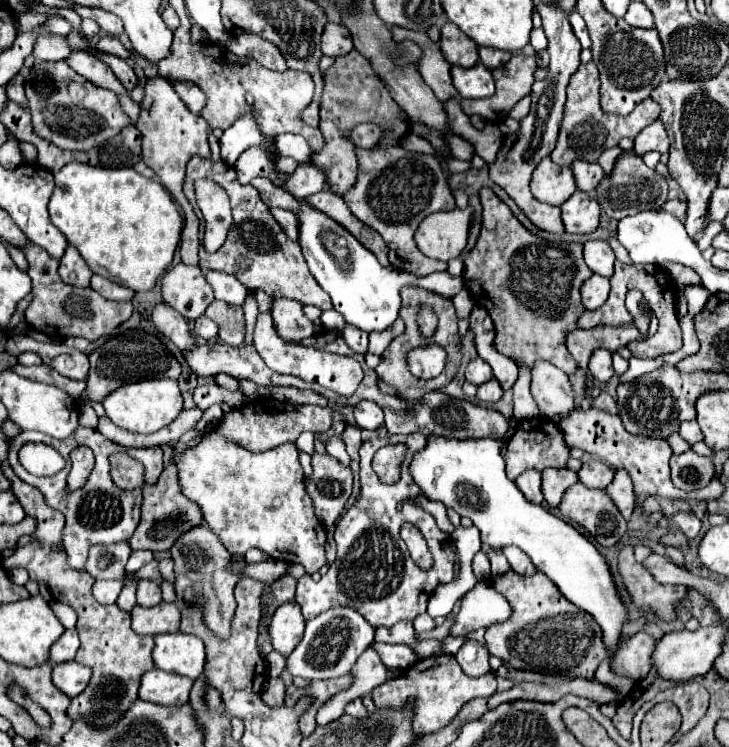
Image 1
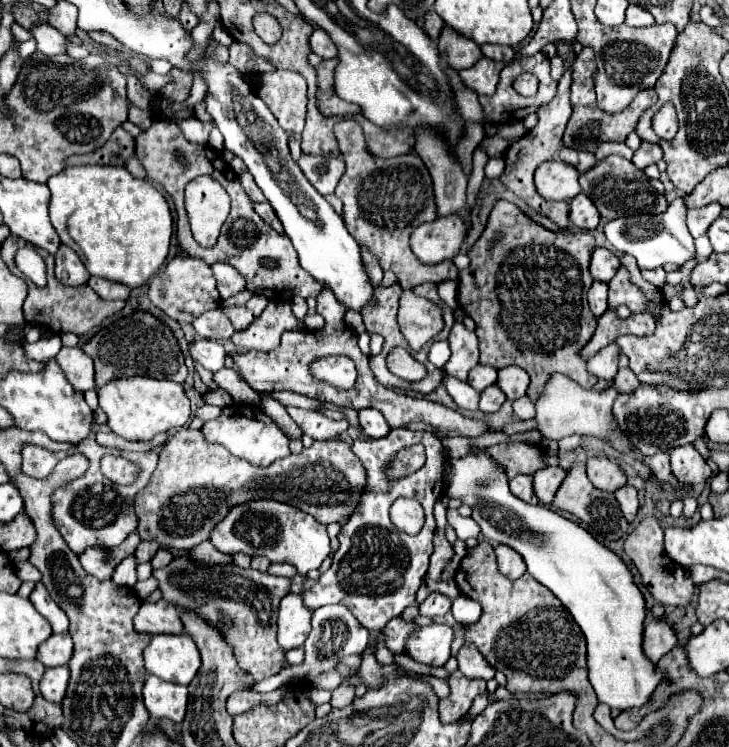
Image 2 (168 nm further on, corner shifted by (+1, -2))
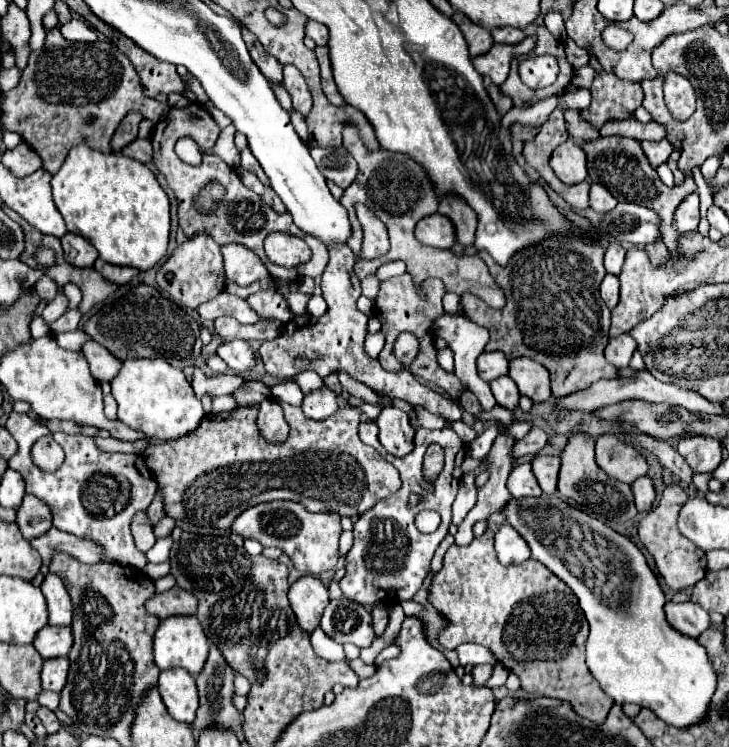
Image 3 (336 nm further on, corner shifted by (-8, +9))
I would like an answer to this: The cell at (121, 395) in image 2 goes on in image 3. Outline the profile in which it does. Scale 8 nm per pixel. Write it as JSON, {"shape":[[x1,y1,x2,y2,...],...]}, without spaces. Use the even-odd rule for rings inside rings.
{"shape":[[127,359,121,371,111,381,111,393,117,401,117,419,139,429,147,437,155,439,177,439,191,433,205,417,201,401,195,397,191,383,185,379,183,371,173,369,163,359]]}

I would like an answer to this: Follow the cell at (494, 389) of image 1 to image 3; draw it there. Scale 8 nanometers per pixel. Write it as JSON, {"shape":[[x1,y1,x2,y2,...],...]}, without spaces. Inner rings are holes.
{"shape":[[507,375,499,377,499,379,491,381,489,387,491,387,491,391,493,391,493,395,495,395,495,399,497,399,499,405,509,407,509,409,517,407,517,401,519,401,521,393,519,393,515,381,511,381,511,377,507,377]]}

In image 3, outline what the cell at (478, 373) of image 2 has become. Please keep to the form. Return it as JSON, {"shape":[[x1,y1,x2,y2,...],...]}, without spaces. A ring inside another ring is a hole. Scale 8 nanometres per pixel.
{"shape":[[493,351,493,353,483,353,479,359,477,359,477,371,479,375,489,383,497,377,503,377,507,375,509,371,509,361,507,357,503,357,503,353,499,351]]}

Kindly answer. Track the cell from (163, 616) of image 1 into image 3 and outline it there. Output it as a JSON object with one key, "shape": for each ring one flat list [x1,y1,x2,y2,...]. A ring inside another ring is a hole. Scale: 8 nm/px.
{"shape":[[173,587,163,593,155,593,147,605,147,613,165,619,171,615,195,615,197,613,197,597,189,591]]}

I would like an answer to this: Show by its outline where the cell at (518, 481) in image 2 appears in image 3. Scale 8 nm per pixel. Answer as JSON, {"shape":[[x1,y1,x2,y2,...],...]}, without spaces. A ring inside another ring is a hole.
{"shape":[[531,463,517,465,509,475,507,487,509,487,509,493,517,499,521,499,521,497,539,497,541,495,541,487,539,487,539,483,537,483,537,479,531,471]]}

